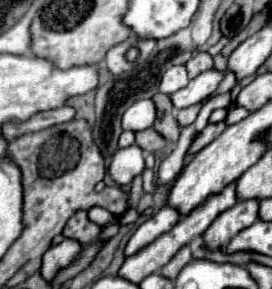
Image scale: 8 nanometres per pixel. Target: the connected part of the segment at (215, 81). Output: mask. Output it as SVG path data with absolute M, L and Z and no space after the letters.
M208 69L200 75L196 75L194 79L190 79L190 83L186 87L182 87L180 91L176 91L172 95L174 107L184 109L184 107L190 107L194 103L206 101L216 91L216 87L220 85L222 79L224 79L224 73L216 71L216 69Z

